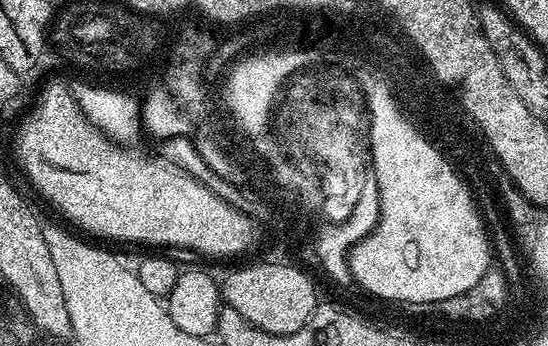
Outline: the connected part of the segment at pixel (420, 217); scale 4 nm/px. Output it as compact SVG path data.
M380 85L372 88L367 99L367 136L372 147L381 212L373 231L354 244L349 252L349 267L354 284L381 299L394 299L400 305L417 302L434 305L467 293L487 273L491 268L491 239L487 233L485 236L470 184L457 176L456 169L441 156L440 149L431 140L424 139L401 116L396 102L391 91Z

